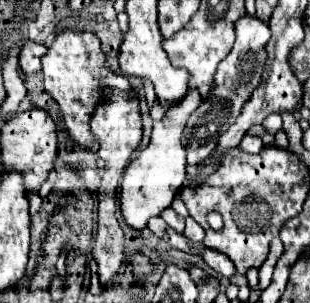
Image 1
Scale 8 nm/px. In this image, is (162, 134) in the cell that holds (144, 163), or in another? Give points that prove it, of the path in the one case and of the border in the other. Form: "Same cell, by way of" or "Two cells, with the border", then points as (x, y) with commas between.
Same cell, by way of (159, 150)

